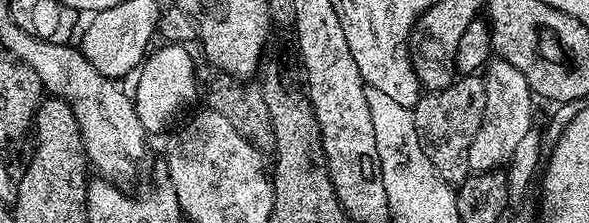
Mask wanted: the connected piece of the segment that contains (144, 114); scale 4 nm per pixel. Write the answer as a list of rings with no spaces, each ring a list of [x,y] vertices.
[[[181,43],[159,46],[163,47],[156,46],[144,58],[138,68],[139,80],[133,88],[135,112],[141,125],[149,133],[165,130],[174,121],[175,114],[195,99],[195,59],[187,52],[190,50]]]

